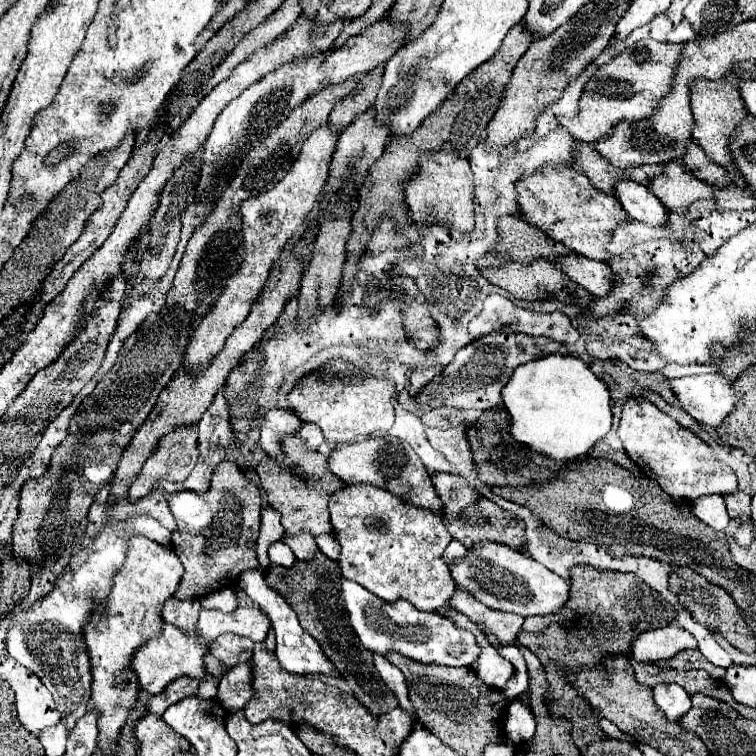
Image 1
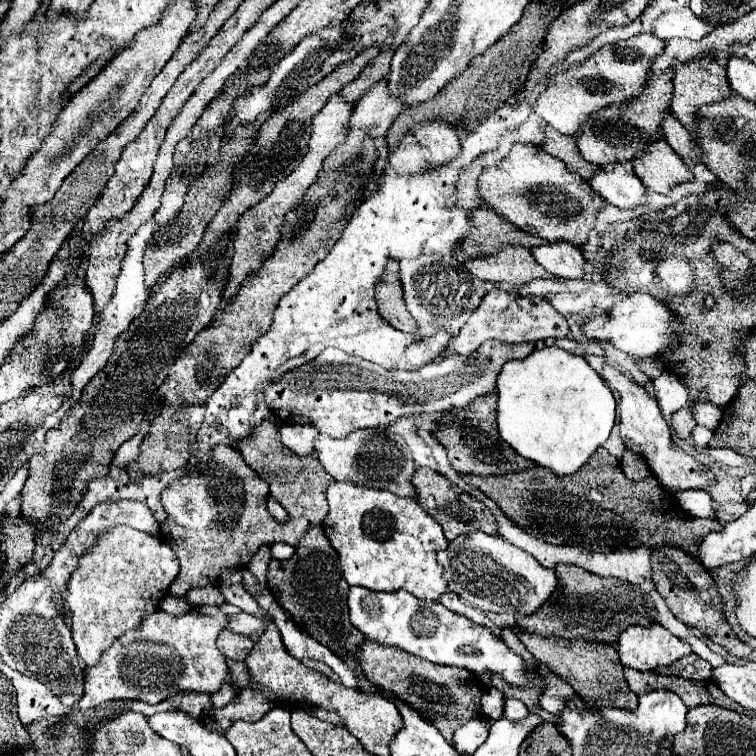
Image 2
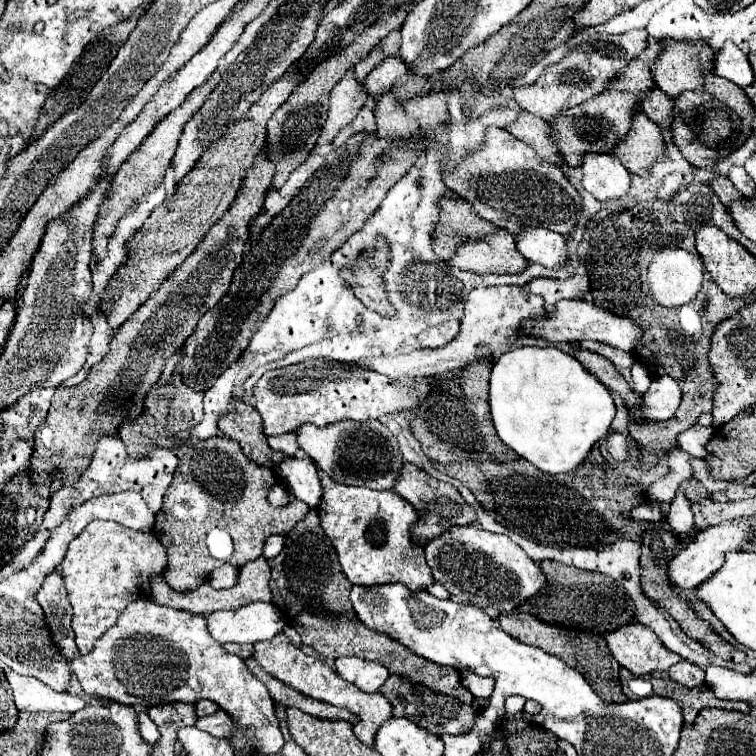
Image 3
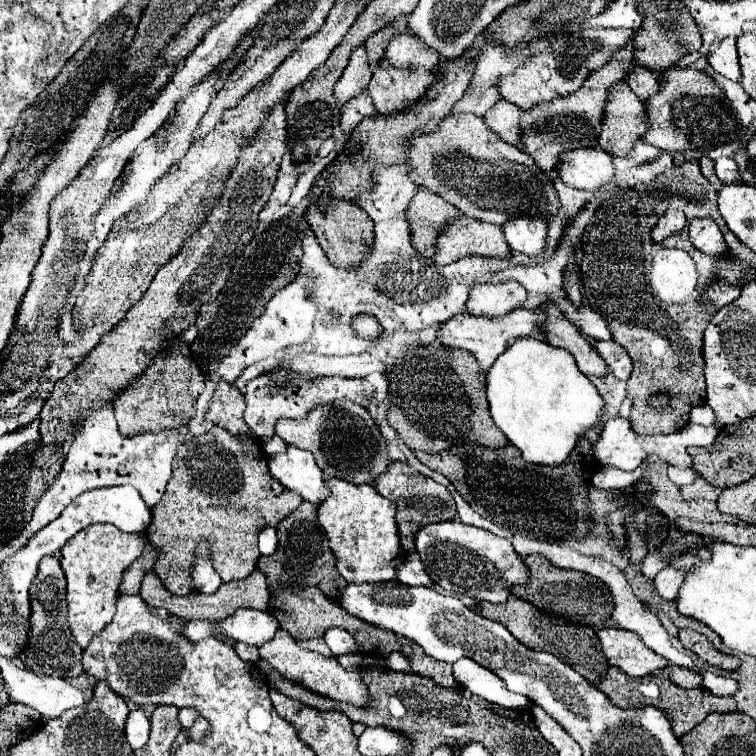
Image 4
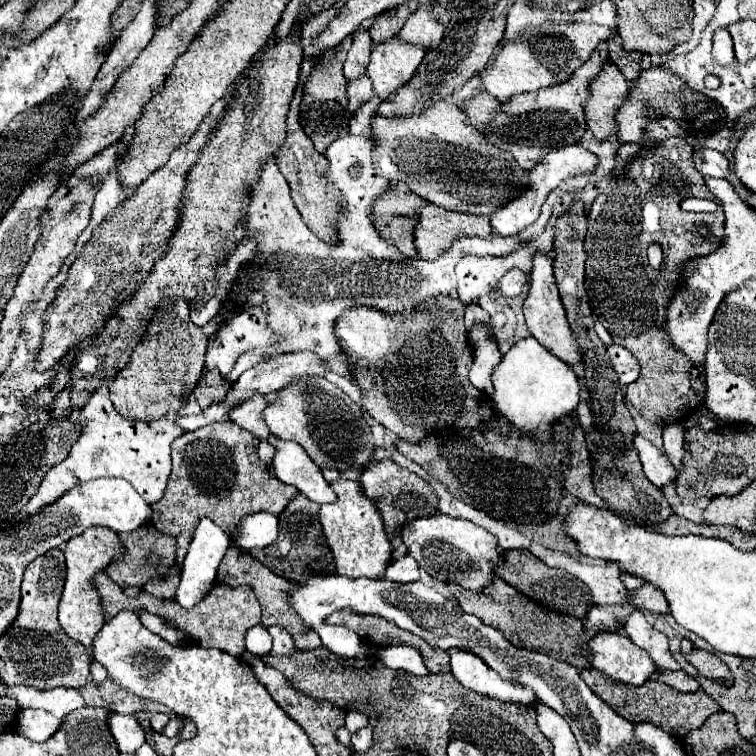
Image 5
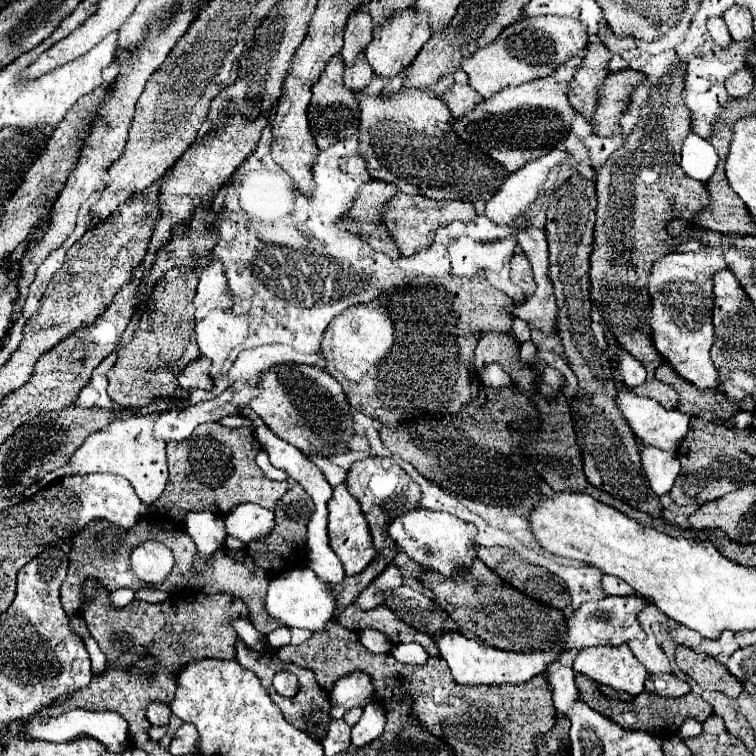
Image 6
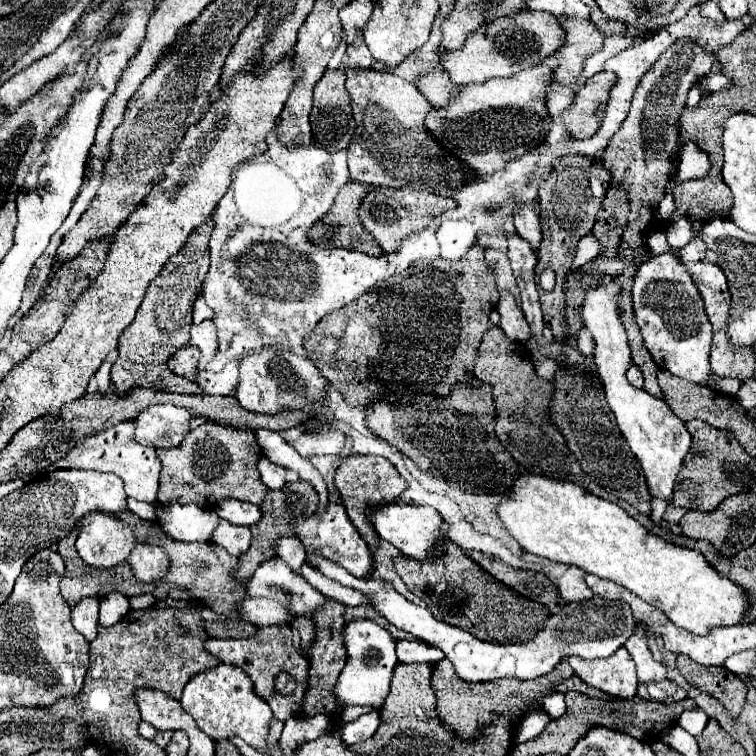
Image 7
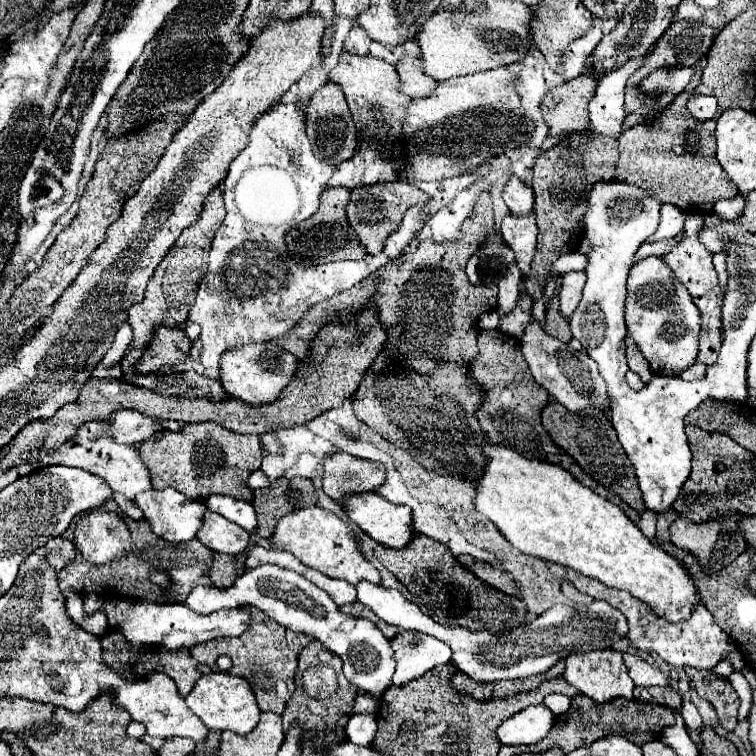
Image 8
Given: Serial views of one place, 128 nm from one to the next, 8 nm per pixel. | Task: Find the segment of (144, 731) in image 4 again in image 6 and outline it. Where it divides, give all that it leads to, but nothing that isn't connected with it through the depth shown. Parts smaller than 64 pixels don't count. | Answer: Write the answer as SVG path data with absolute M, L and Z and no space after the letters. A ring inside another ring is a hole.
M76 708L76 712L66 712L64 716L56 716L52 720L36 720L36 716L28 722L28 732L32 732L34 740L63 743L76 740L80 736L90 736L106 746L108 752L124 752L124 744L128 744L128 724L116 716L116 712L88 712Z

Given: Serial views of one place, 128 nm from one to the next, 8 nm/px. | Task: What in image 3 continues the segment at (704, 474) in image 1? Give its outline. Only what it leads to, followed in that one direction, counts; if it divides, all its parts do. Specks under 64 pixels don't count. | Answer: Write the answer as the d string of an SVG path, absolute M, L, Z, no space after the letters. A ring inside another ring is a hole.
M572 344L572 356L576 356L576 360L578 360L592 376L596 376L608 390L618 392L618 394L626 400L626 406L628 406L628 408L640 404L642 396L640 396L640 394L634 394L632 390L628 390L628 382L616 372L614 364L612 364L608 358L604 358L604 356L596 354L596 352L584 350L584 348L580 348L578 344Z

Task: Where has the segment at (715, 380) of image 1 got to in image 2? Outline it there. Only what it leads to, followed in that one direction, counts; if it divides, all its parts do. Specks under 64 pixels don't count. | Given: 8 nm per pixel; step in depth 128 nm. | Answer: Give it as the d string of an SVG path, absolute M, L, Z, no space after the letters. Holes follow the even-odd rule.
M670 372L658 376L656 380L652 380L652 384L654 384L654 398L664 416L674 414L684 404L688 404L688 390ZM692 404L694 412L696 412L696 422L700 426L706 426L710 430L716 430L720 420L722 420L722 410L708 406L708 404Z

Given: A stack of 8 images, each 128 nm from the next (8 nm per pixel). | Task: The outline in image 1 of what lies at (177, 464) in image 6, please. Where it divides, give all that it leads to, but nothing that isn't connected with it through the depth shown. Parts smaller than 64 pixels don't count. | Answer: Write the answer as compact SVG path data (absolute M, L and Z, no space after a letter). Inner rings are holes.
M222 460L210 478L210 488L204 494L196 494L190 490L174 492L166 496L172 516L176 518L176 530L172 532L172 548L178 554L180 562L184 564L184 576L180 580L178 590L174 596L178 600L188 598L202 598L204 594L216 590L218 586L234 586L238 582L238 576L248 568L258 568L256 560L256 538L260 530L260 506L262 496L260 488L246 478L246 474L238 468L232 460ZM298 532L296 536L283 536L283 541L292 548L294 556L298 560L308 560L318 548L316 548L316 542L314 542L314 536L310 532Z

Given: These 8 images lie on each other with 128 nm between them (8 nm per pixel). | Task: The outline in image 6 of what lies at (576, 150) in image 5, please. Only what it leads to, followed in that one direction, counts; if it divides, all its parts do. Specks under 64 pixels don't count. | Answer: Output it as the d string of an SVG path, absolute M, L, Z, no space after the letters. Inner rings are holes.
M552 150L510 174L486 204L486 216L490 216L496 224L512 224L526 212L526 206L534 204L550 168L564 160L568 160L566 152Z

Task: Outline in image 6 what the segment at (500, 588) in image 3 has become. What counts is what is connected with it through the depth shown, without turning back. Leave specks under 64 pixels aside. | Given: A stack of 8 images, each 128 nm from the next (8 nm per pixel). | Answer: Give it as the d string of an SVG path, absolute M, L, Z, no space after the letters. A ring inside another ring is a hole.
M414 508L414 510L408 510L402 516L394 518L386 532L388 532L388 536L392 536L396 546L402 552L406 552L414 562L418 562L422 568L436 570L442 576L452 576L456 572L456 568L464 568L464 564L468 564L468 560L472 560L476 556L474 542L472 542L476 528L446 512Z

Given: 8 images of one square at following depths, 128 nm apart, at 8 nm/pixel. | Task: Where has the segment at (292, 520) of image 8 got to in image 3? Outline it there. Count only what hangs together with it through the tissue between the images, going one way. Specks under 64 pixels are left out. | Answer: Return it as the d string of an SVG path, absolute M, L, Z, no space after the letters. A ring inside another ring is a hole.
M320 472L324 496L318 506L320 524L338 554L342 572L352 584L376 586L402 582L412 590L424 590L432 584L432 572L424 560L424 550L414 546L408 532L416 520L416 510L392 490L370 490L334 482Z

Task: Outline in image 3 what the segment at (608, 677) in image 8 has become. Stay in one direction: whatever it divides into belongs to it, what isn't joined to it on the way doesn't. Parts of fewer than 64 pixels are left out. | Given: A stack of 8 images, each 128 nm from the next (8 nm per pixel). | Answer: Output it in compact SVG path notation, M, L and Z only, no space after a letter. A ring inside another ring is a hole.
M626 624L604 634L608 648L616 662L630 670L634 676L644 676L650 672L664 672L680 658L660 646L660 640L648 632L642 624Z

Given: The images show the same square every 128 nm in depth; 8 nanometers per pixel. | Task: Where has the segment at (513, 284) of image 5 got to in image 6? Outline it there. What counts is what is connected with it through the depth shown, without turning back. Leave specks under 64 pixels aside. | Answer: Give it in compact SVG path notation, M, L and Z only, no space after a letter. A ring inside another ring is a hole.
M522 252L514 254L512 260L510 260L510 264L512 264L512 270L510 270L512 282L514 282L516 286L522 288L522 292L526 294L526 298L532 296L534 290L536 290L536 284L534 284L534 278L532 278L532 266L530 266L526 254L522 254Z

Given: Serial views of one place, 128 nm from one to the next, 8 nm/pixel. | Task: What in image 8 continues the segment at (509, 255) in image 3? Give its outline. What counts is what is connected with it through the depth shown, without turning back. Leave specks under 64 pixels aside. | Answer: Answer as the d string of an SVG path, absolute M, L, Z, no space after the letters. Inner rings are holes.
M382 182L382 184L370 184L370 186L360 186L360 188L354 188L352 194L350 194L350 202L346 206L346 216L348 216L348 222L352 226L352 230L356 232L360 244L364 246L364 250L368 254L378 254L380 248L384 246L384 236L392 234L404 212L416 204L416 200L420 200L420 190L418 188L412 188L412 184L408 182Z

